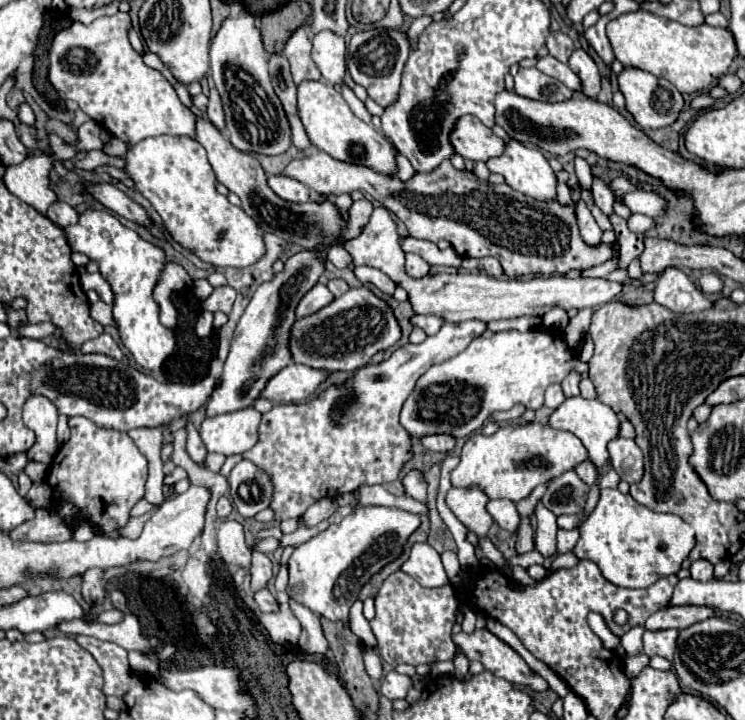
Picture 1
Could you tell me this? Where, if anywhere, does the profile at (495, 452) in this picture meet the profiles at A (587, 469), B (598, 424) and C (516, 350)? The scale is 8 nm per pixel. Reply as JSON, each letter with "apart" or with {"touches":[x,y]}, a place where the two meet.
{"A":{"touches":[580,462]},"B":{"touches":[572,434]},"C":{"touches":[470,435]}}

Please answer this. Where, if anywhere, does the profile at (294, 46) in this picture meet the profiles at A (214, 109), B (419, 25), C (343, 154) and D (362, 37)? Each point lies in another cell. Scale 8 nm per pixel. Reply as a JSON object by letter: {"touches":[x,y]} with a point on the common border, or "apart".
{"A":"apart","B":"apart","C":{"touches":[310,80]},"D":"apart"}

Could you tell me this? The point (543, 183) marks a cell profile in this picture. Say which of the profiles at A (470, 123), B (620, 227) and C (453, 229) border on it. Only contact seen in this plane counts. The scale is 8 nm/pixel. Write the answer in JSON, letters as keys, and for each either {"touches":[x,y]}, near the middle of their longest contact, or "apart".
{"A":{"touches":[500,155]},"B":"apart","C":{"touches":[525,194]}}

